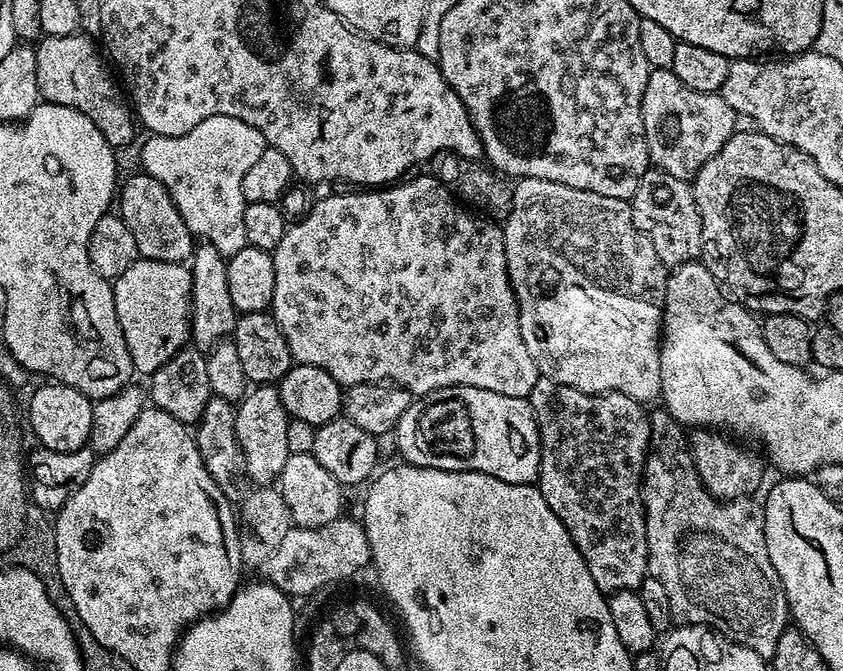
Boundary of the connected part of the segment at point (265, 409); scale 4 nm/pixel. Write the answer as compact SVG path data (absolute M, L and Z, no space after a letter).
M256 386L245 391L242 399L235 405L235 410L236 437L240 450L244 453L246 476L249 476L253 480L251 483L256 486L275 485L290 454L286 446L286 426L290 417L282 406L279 387Z

